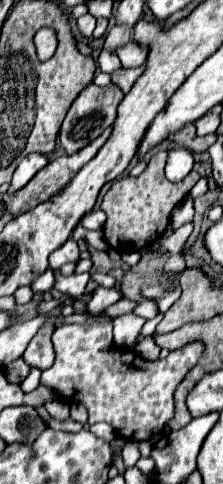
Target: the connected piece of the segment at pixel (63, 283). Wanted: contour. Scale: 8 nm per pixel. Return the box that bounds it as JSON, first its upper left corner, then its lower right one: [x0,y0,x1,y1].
[53,272,89,298]

